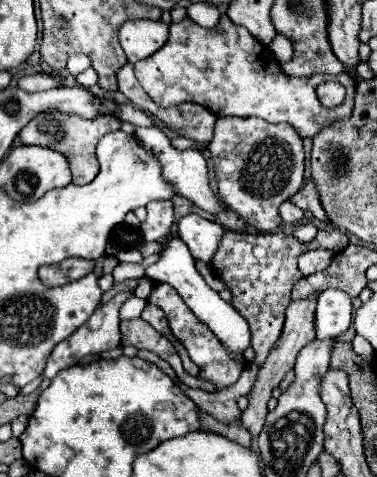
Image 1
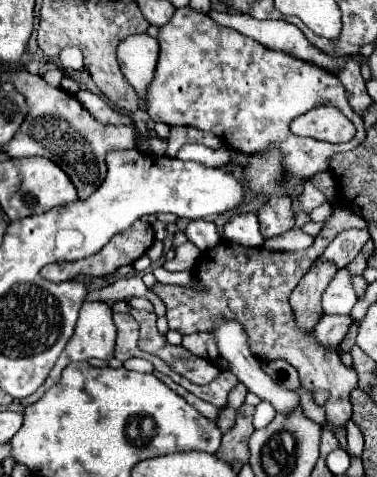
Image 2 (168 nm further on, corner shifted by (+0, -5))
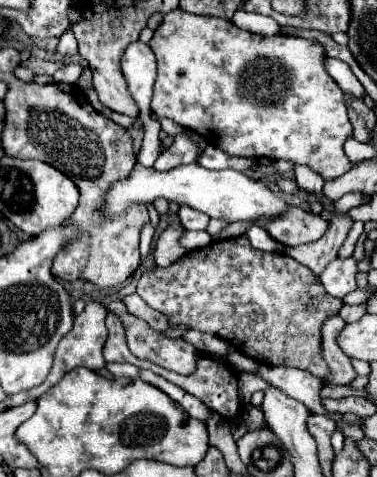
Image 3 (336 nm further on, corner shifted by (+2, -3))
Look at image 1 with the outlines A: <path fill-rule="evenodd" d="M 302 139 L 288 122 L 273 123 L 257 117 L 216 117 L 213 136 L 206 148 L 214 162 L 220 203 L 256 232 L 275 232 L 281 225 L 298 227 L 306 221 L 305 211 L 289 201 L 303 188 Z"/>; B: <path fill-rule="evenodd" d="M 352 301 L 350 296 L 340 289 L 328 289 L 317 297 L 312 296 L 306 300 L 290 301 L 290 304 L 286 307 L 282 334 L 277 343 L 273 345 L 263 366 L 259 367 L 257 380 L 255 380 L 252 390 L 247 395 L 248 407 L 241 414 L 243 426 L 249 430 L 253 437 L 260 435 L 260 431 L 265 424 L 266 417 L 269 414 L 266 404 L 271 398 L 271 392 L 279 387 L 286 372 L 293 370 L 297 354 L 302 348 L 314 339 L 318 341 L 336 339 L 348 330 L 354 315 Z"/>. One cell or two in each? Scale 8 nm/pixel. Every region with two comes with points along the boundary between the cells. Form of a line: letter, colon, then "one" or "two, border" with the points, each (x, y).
A: two, border (288, 200), (286, 199), (278, 207), (278, 218), (281, 224)
B: two, border (317, 297), (313, 316), (313, 336), (315, 338)

